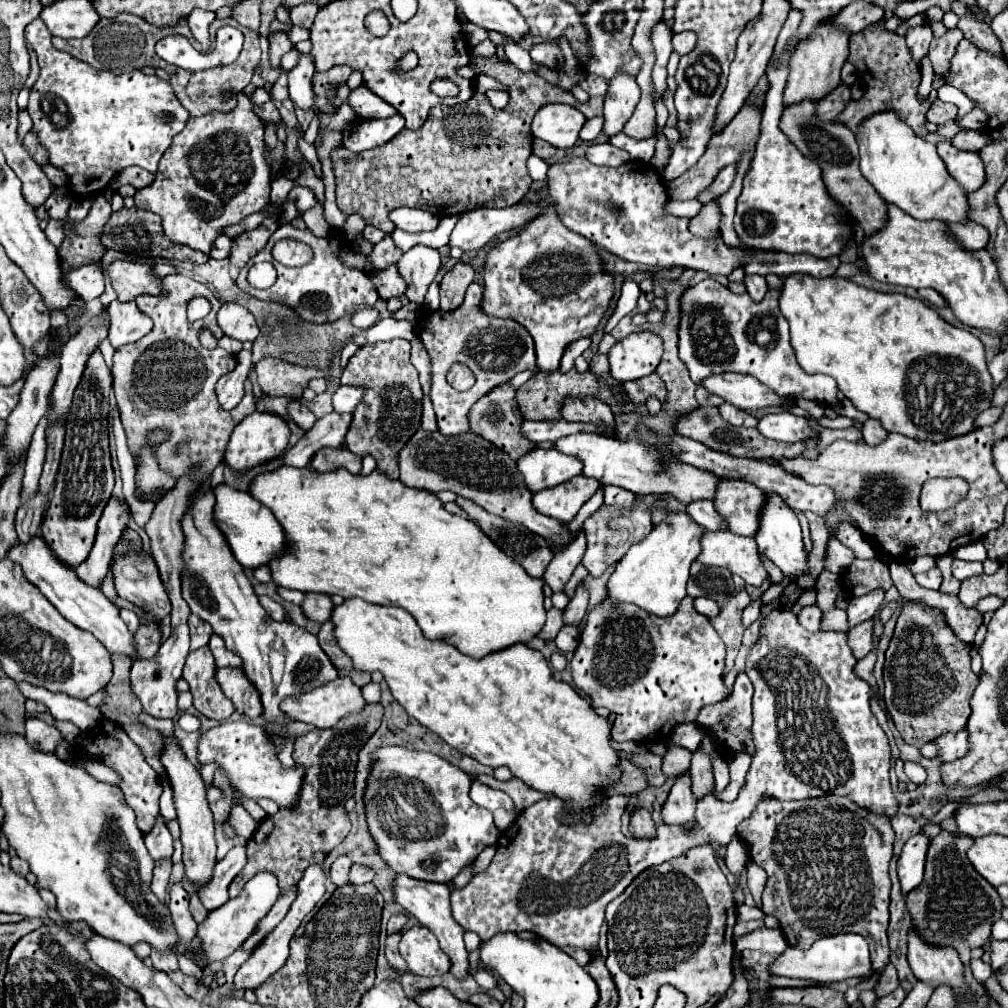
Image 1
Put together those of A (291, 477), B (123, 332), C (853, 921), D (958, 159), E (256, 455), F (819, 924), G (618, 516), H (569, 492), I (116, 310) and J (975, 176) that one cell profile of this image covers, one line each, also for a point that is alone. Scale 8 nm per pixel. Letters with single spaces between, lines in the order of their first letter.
A
B I
C F
D J
E
G
H

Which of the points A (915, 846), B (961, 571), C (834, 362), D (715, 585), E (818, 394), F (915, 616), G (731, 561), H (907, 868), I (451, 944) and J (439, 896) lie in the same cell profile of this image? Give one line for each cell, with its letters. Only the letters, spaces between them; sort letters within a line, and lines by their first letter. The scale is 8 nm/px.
A H
B
C
D
E
F
G
I J

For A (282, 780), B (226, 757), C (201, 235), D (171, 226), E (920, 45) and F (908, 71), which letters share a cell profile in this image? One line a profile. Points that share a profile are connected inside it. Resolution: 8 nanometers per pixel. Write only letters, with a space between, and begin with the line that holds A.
A B
C D
E
F

